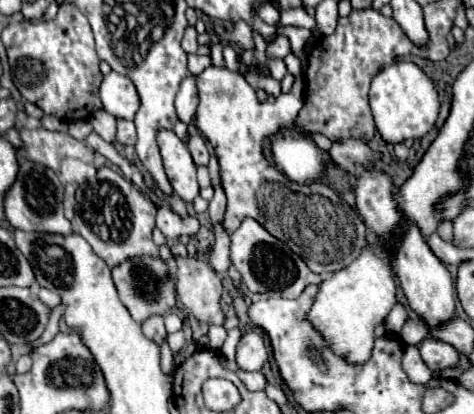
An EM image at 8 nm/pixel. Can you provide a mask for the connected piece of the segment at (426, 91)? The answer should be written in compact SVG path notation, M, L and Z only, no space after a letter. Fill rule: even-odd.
M398 61L384 67L372 79L370 107L382 139L386 143L400 143L406 139L420 139L434 127L440 113L440 99L434 81L416 63Z

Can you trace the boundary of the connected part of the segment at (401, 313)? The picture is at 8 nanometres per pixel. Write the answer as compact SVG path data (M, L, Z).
M398 303L398 305L390 311L390 315L386 317L384 327L386 327L386 331L388 331L390 335L398 335L404 323L406 323L406 309Z

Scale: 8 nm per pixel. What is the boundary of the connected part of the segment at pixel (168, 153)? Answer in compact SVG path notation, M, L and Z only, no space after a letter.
M158 129L158 147L164 159L166 175L174 191L184 201L190 203L198 195L198 181L196 181L196 165L190 157L188 147L170 129Z

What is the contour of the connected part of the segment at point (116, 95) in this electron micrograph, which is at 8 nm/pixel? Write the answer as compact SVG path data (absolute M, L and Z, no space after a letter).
M110 71L102 79L100 101L106 113L114 115L116 119L128 119L128 121L134 119L140 107L140 99L134 83L116 71Z

